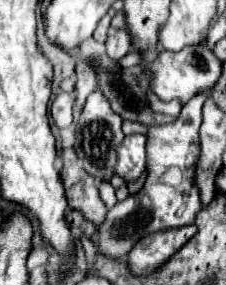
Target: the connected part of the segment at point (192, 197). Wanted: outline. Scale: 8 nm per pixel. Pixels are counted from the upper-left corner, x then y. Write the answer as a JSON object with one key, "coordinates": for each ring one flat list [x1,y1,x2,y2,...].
{"coordinates":[[200,92,182,108,180,116,174,122,148,126,148,176,144,188,108,210,104,222,98,226,98,254,122,260,140,238,154,232,194,224,196,214,202,208,192,176,198,160,198,128,202,122,204,100,206,92]]}

